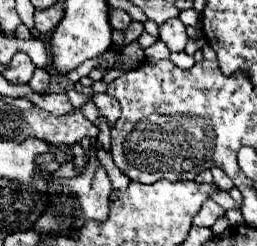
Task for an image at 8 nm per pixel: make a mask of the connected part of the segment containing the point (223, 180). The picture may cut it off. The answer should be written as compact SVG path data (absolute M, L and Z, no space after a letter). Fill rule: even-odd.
M213 168L211 172L213 172L213 178L215 178L215 184L217 184L221 190L229 192L229 190L233 188L233 182L231 182L231 178L229 178L225 172L221 172L219 168Z

